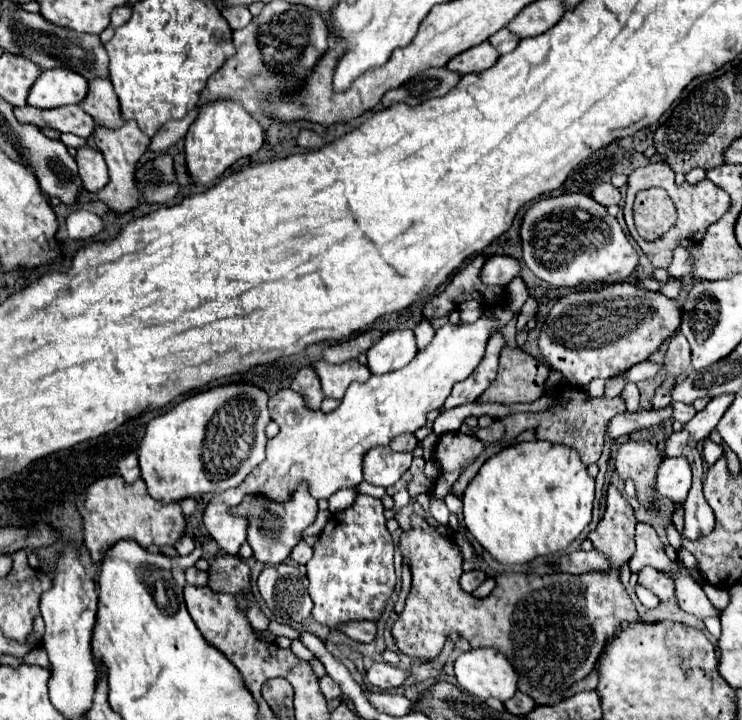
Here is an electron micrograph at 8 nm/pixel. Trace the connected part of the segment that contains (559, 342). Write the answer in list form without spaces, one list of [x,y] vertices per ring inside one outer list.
[[[620,282],[596,290],[572,292],[556,300],[542,324],[538,348],[552,370],[562,372],[570,382],[586,386],[596,378],[608,380],[648,360],[678,326],[680,308],[672,300],[642,286]]]

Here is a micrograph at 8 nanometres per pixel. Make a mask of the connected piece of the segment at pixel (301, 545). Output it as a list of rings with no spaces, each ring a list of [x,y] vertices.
[[[300,540],[298,544],[296,544],[296,548],[292,550],[292,560],[296,560],[298,564],[306,564],[310,558],[312,558],[312,548],[304,542],[304,540]]]

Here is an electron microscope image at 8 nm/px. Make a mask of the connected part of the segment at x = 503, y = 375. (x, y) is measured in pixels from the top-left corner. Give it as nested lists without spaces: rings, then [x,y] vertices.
[[[504,348],[496,380],[478,398],[480,402],[534,402],[542,396],[542,386],[548,378],[548,366],[528,356],[520,348]]]

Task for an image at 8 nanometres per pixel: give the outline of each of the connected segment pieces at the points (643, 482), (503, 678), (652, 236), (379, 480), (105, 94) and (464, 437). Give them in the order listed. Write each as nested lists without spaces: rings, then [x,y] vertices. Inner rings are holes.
[[[628,440],[618,448],[616,472],[622,480],[634,480],[638,500],[648,506],[652,500],[652,488],[656,478],[656,468],[662,462],[660,452],[654,444],[646,440]]]
[[[472,648],[462,652],[454,662],[454,674],[464,690],[482,700],[494,696],[504,702],[518,690],[516,670],[496,648]]]
[[[642,190],[634,200],[636,230],[644,240],[656,240],[676,224],[676,208],[664,190]]]
[[[374,446],[364,456],[364,480],[374,486],[390,488],[400,480],[410,464],[412,454],[394,452],[390,446]]]
[[[94,78],[88,80],[88,94],[80,102],[82,110],[94,116],[96,124],[106,128],[120,128],[124,120],[120,118],[118,96],[112,90],[112,82],[108,78]]]
[[[448,432],[438,440],[434,448],[434,460],[440,464],[442,474],[456,472],[460,468],[468,468],[484,452],[484,448],[486,442],[482,442],[480,438],[460,432]]]

